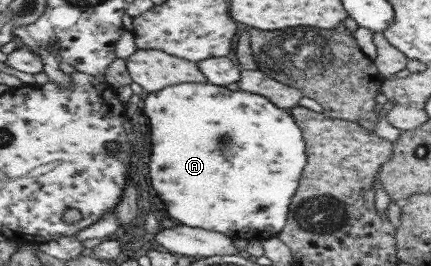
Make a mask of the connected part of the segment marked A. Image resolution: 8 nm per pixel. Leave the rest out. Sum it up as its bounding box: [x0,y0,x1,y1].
[142,84,308,239]

